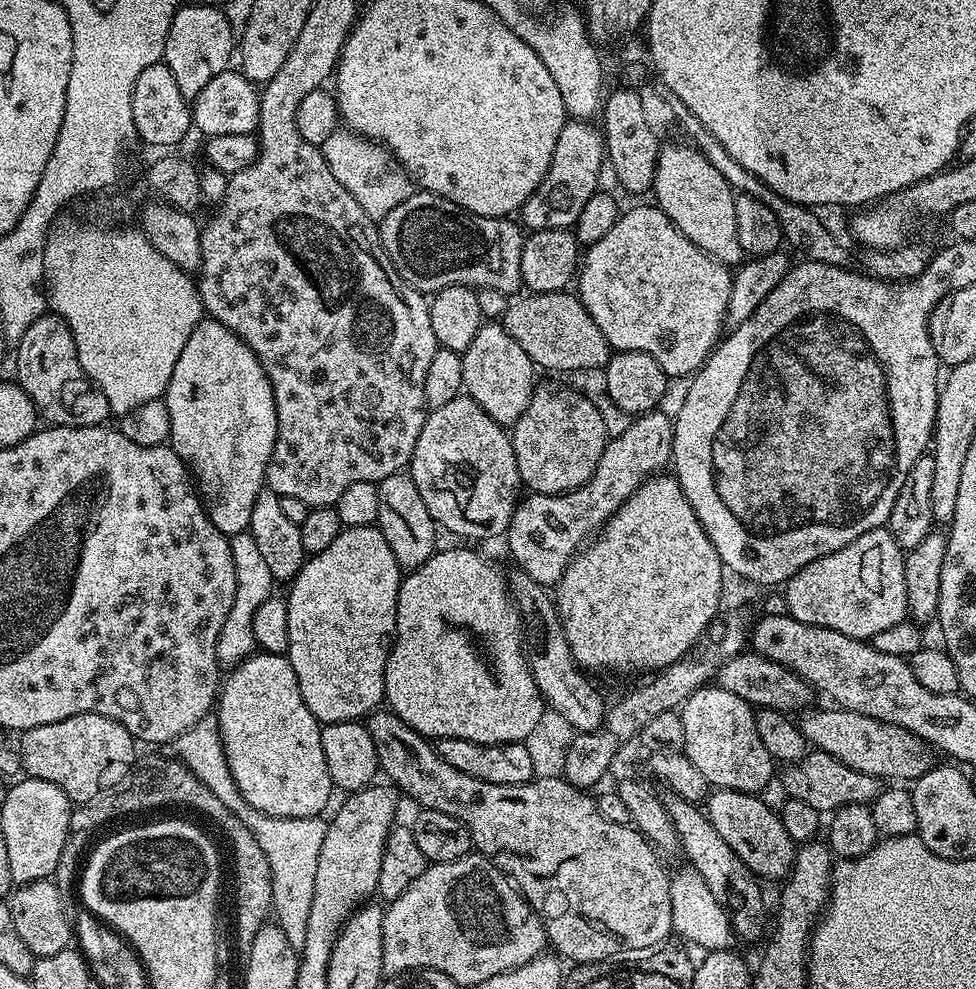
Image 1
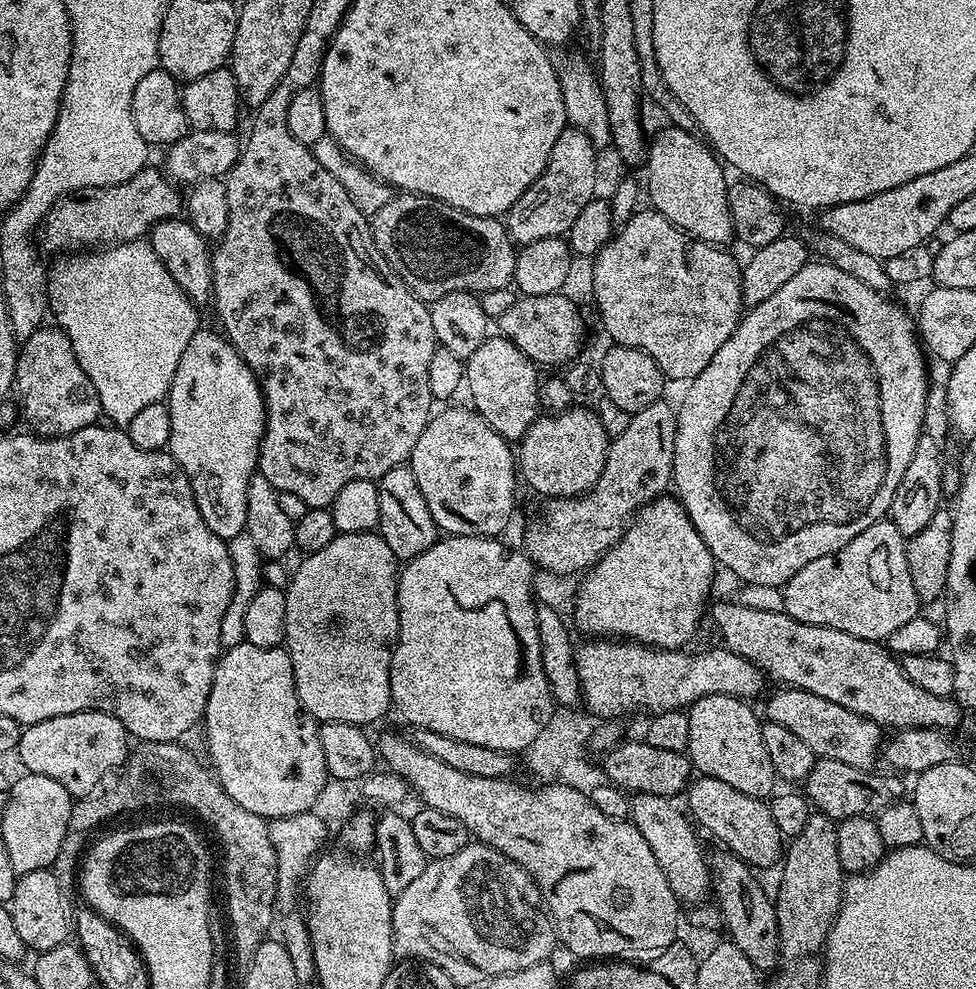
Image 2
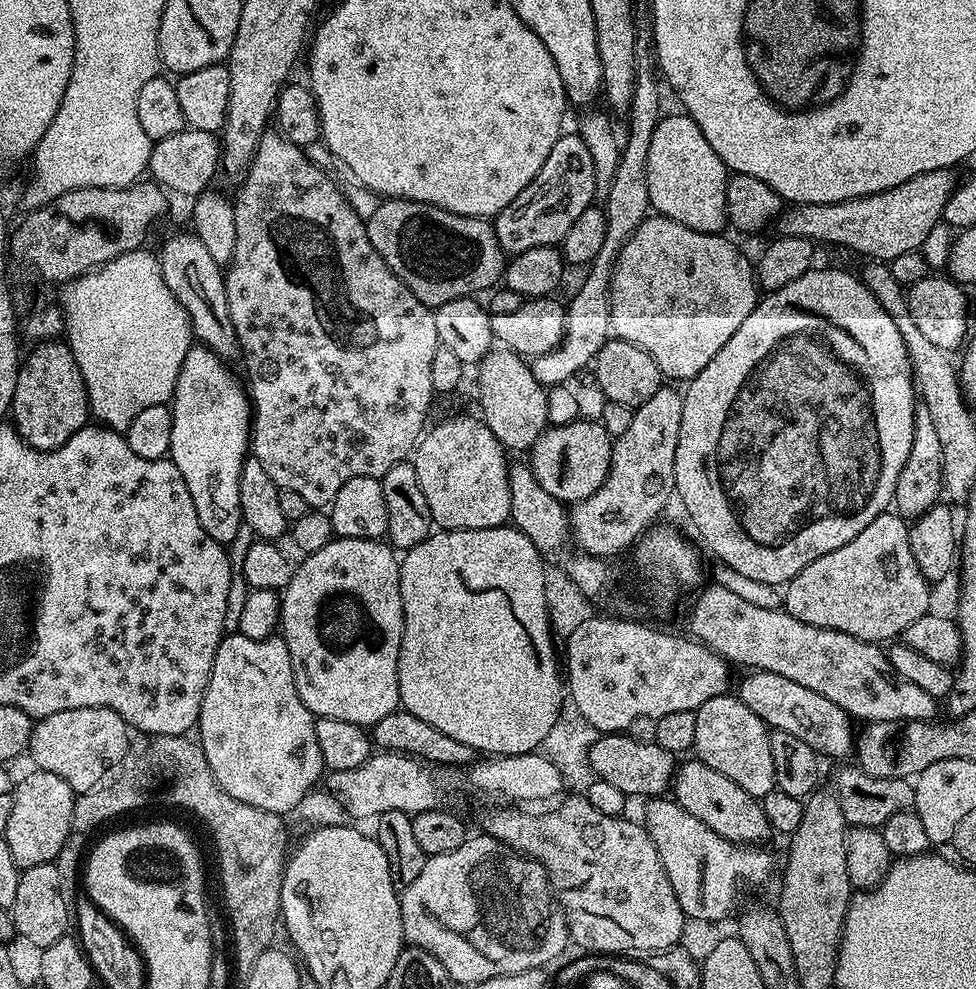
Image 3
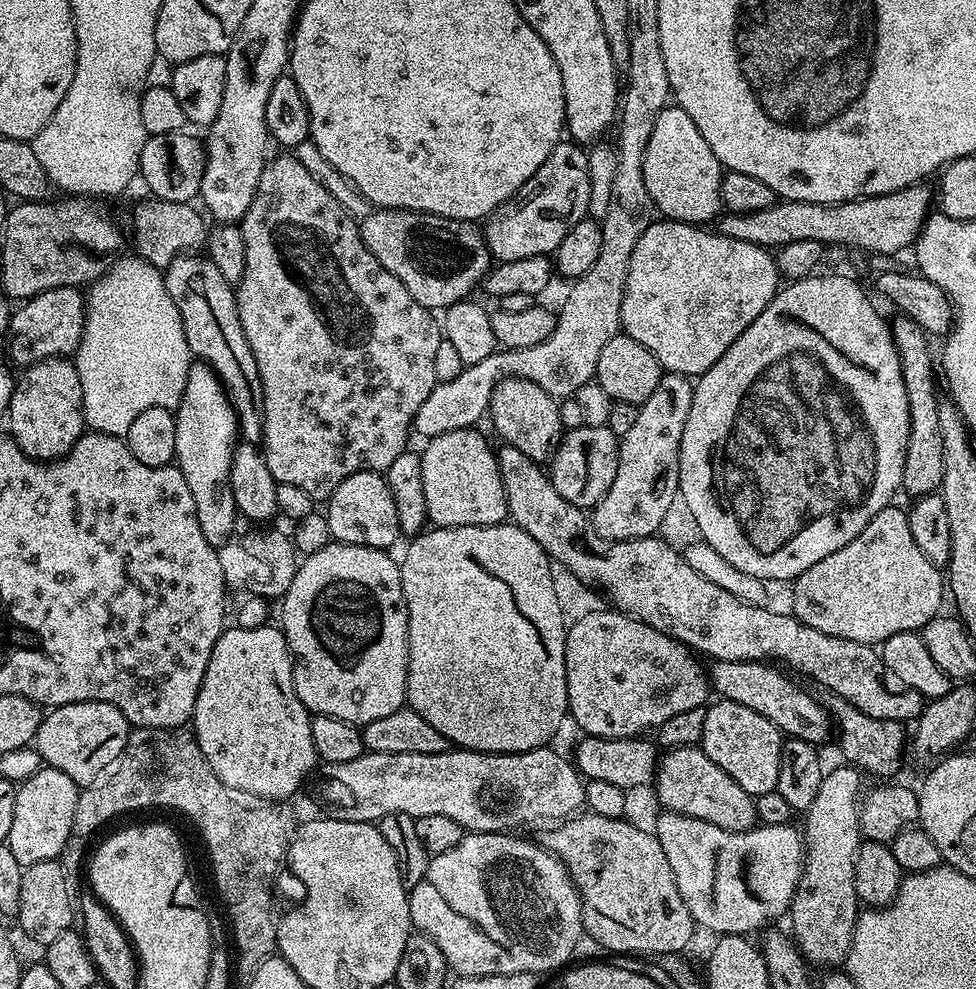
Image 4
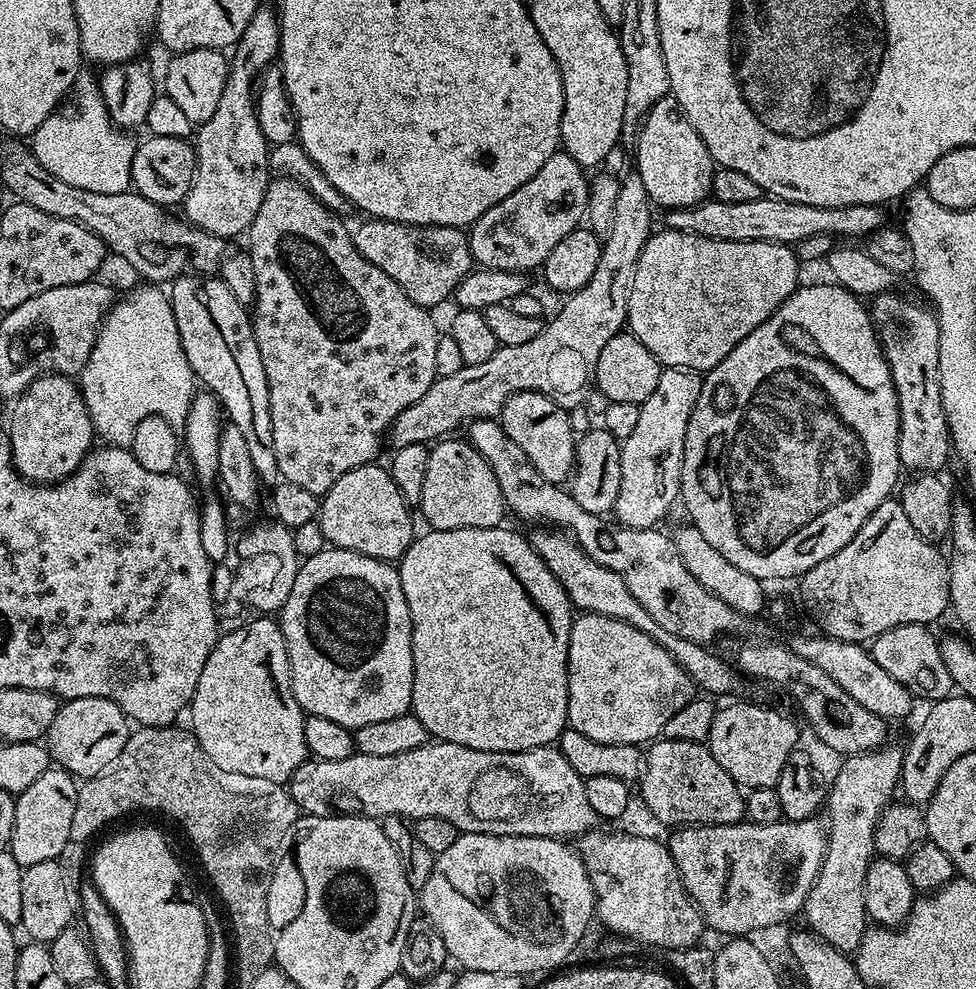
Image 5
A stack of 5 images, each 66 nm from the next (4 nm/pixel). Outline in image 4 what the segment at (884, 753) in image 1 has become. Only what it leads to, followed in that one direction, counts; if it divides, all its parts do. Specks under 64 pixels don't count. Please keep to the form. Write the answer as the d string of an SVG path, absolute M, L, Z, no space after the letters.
M712 660L707 665L706 675L711 691L719 699L738 702L738 706L746 706L749 710L754 710L754 714L770 718L770 722L774 722L776 729L785 737L820 746L834 732L827 707L799 688L791 680L791 675L783 676L776 668L779 667L758 660Z

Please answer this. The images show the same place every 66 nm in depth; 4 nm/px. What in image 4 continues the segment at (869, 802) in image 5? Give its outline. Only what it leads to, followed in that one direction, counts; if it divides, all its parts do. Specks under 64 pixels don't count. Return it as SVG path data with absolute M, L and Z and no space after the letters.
M851 766L843 767L844 768L836 768L833 772L832 769L825 771L822 786L818 786L818 795L815 796L814 802L810 802L810 806L803 813L804 824L802 823L802 831L804 833L804 843L806 845L806 851L804 854L804 873L798 882L798 890L792 899L792 907L790 909L792 928L790 927L790 935L792 939L796 941L796 946L800 949L805 961L812 966L815 966L815 964L832 964L828 966L840 966L847 961L848 951L852 945L852 935L854 934L856 917L859 916L862 911L860 899L857 898L856 891L854 890L854 862L856 861L856 855L858 854L858 850L862 843L862 837L860 834L860 810L858 807L862 800L862 792L860 796L860 778L862 778L862 772L860 769Z

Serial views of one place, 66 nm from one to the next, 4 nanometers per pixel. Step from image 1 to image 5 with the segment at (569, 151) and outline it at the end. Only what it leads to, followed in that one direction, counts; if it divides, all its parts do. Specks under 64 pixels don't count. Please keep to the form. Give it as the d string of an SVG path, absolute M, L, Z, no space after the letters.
M557 150L542 162L542 170L530 178L514 194L502 198L502 202L492 204L490 210L486 210L480 217L473 222L467 229L468 241L470 242L470 254L473 261L479 267L489 268L490 270L510 270L511 272L531 273L531 268L539 269L544 260L570 234L570 230L581 227L588 211L588 185L589 177L586 170L570 154L563 150Z

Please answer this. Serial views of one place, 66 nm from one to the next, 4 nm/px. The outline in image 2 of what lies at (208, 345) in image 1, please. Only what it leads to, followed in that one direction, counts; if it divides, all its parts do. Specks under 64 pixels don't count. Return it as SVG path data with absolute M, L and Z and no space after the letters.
M196 332L182 353L178 370L174 370L174 382L166 397L170 414L170 436L166 448L190 482L202 522L206 522L218 538L230 541L246 529L246 490L250 478L257 475L260 443L264 437L264 394L256 375L250 366L246 366L235 346L227 336L216 332Z

